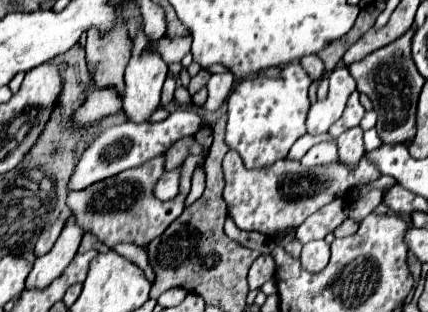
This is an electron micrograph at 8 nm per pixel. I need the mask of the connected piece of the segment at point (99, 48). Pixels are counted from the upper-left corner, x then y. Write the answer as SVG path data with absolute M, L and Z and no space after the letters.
M118 25L110 37L98 37L94 29L90 29L86 37L86 61L94 71L96 87L114 85L118 93L124 95L124 69L126 61L130 61L130 37L126 37L126 29Z

